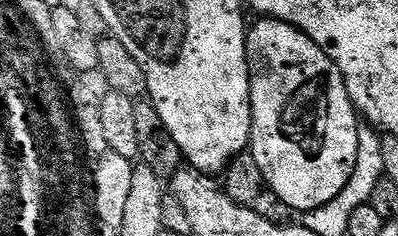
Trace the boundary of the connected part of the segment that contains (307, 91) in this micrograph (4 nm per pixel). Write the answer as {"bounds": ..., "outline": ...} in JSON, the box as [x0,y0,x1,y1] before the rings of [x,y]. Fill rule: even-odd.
{"bounds":[245,17,359,211],"outline":[[[273,17],[257,19],[254,25],[252,22],[248,26],[245,35],[245,54],[249,60],[249,102],[251,103],[251,135],[249,136],[248,152],[252,153],[255,163],[259,163],[259,171],[263,171],[263,175],[269,186],[275,191],[275,195],[279,195],[279,199],[283,199],[283,203],[291,211],[297,211],[297,209],[308,211],[331,203],[331,199],[335,199],[335,195],[339,195],[339,191],[343,191],[343,187],[347,187],[347,179],[351,179],[351,171],[355,171],[355,155],[359,155],[359,114],[356,107],[353,106],[353,100],[347,91],[339,67],[306,33],[287,23],[277,21]],[[317,80],[321,80],[322,86],[313,85]]]}

